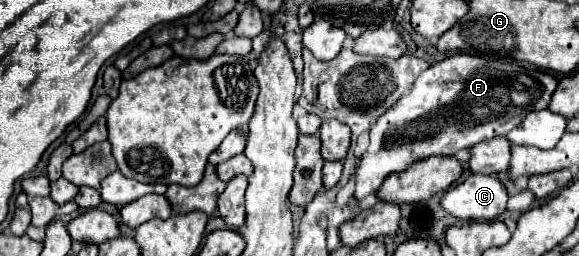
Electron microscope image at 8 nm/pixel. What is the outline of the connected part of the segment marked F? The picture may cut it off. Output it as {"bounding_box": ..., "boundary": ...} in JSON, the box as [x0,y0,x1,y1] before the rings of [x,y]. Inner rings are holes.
{"bounding_box":[353,53,557,201],"boundary":[[[459,53],[431,65],[427,71],[423,71],[421,77],[417,77],[413,89],[407,95],[403,95],[391,109],[387,109],[371,127],[369,147],[363,153],[361,163],[357,167],[353,199],[363,201],[367,195],[377,193],[387,175],[405,171],[415,161],[423,161],[431,155],[453,155],[459,149],[473,147],[497,135],[507,135],[513,127],[517,127],[523,121],[523,117],[529,111],[539,111],[549,105],[551,95],[557,89],[555,83],[557,77],[547,71],[541,71],[539,67],[525,65],[525,63],[521,65],[521,63],[489,61],[467,53]]]}

